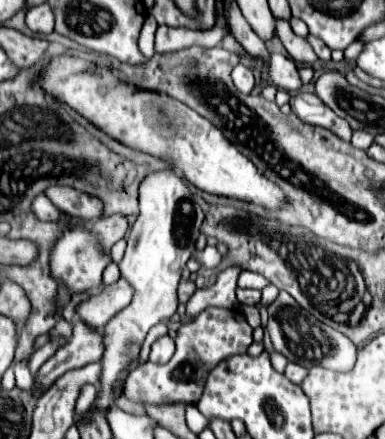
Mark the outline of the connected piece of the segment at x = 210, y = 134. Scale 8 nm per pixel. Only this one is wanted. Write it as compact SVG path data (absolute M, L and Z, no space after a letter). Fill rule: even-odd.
M54 56L52 64L40 76L40 84L48 94L66 102L122 144L160 158L172 156L176 168L184 172L188 182L204 192L244 200L270 212L276 212L286 204L282 188L260 174L252 160L236 150L236 146L232 146L212 122L176 98L138 90L118 80L112 70L72 56Z

